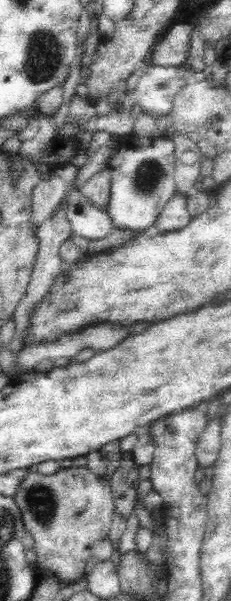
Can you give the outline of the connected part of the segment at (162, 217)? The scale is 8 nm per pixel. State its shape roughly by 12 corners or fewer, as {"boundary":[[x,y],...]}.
{"boundary":[[177,187],[160,211],[153,230],[174,231],[193,218],[191,192]]}

